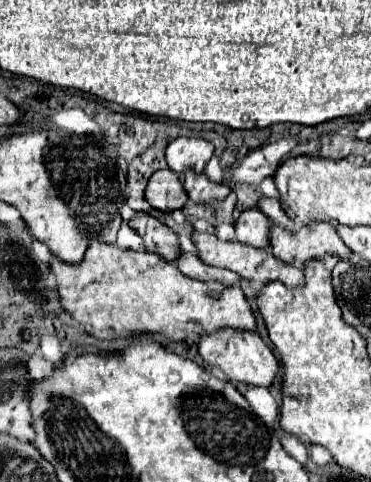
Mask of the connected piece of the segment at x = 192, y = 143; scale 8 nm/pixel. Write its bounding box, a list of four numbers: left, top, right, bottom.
[166,137,214,173]

